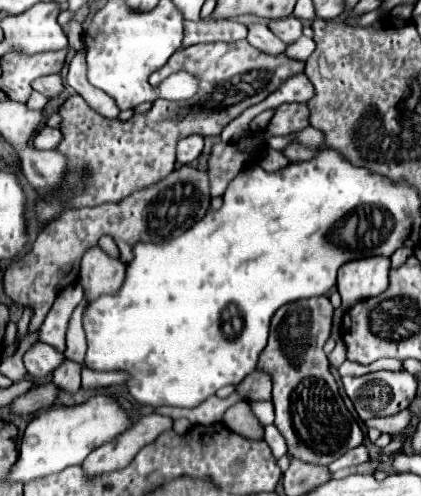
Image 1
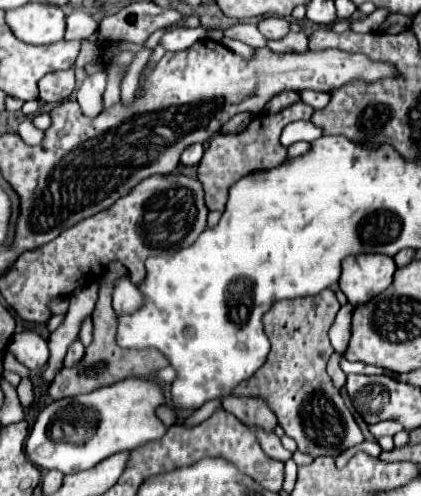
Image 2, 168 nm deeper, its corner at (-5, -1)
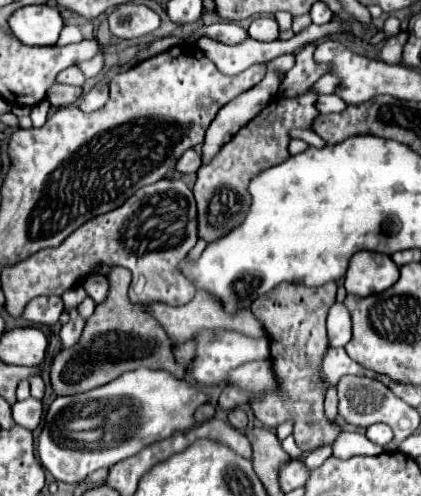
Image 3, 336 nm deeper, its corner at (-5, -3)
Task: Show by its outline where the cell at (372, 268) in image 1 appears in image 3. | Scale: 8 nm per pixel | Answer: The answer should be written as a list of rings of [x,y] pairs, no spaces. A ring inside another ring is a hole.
[[[359,251],[351,257],[345,289],[347,293],[367,297],[389,289],[399,279],[399,267],[391,257],[379,255],[377,251]]]

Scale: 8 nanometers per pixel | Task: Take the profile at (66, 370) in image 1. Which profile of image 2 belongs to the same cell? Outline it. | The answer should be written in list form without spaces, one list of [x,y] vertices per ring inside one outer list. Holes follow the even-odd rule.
[[[73,341],[71,347],[69,347],[69,351],[67,351],[67,355],[65,355],[65,361],[63,361],[65,367],[71,369],[71,365],[77,365],[83,359],[83,353],[85,353],[83,343],[81,341]]]

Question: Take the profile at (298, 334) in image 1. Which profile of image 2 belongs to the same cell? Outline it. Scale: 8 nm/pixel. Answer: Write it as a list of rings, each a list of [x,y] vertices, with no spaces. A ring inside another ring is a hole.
[[[325,289],[313,297],[275,303],[263,317],[265,333],[271,341],[271,353],[265,365],[249,381],[243,381],[233,389],[233,395],[263,397],[277,415],[285,435],[293,437],[299,451],[311,457],[329,455],[335,459],[349,447],[365,441],[339,389],[335,389],[325,371],[333,353],[327,331],[339,309],[341,305],[331,289]]]

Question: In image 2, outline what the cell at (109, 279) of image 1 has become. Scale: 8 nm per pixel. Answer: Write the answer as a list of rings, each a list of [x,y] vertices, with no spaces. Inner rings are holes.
[[[129,275],[119,277],[119,281],[115,281],[113,285],[113,309],[117,313],[131,313],[139,309],[141,303],[143,303],[143,297],[139,289],[129,281]]]

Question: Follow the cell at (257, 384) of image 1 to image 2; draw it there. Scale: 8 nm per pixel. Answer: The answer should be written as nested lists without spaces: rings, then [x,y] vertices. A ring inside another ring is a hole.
[[[225,397],[223,409],[227,413],[233,413],[241,423],[245,425],[259,425],[267,431],[273,431],[277,425],[275,413],[271,413],[267,401],[261,397]]]

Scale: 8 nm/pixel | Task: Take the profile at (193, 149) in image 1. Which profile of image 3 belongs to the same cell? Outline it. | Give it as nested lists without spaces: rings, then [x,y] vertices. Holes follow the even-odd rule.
[[[189,149],[181,155],[181,159],[177,161],[177,171],[179,173],[195,173],[201,167],[201,155],[195,149]]]

